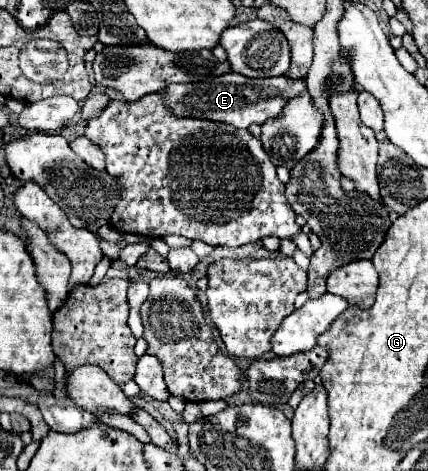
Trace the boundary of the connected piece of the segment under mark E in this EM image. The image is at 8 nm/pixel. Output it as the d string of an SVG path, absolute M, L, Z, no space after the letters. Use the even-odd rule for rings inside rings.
M229 72L209 82L167 86L165 90L161 90L161 94L165 94L165 106L169 106L169 110L173 110L173 114L177 116L223 122L235 128L249 128L251 124L263 124L267 118L275 118L281 112L281 108L287 104L287 100L303 90L307 90L305 80L289 80L283 76L253 80Z

